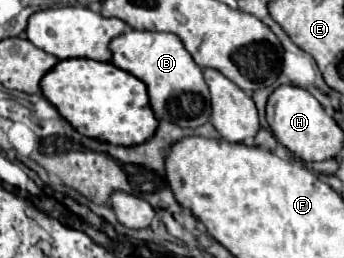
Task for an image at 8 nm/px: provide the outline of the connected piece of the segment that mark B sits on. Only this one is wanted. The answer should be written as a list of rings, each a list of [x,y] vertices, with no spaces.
[[[129,30],[113,38],[109,44],[113,52],[113,64],[125,72],[131,72],[147,84],[149,102],[159,120],[177,122],[177,126],[197,128],[211,118],[211,94],[203,78],[203,68],[197,66],[193,56],[185,50],[179,36],[171,32],[147,32]]]

